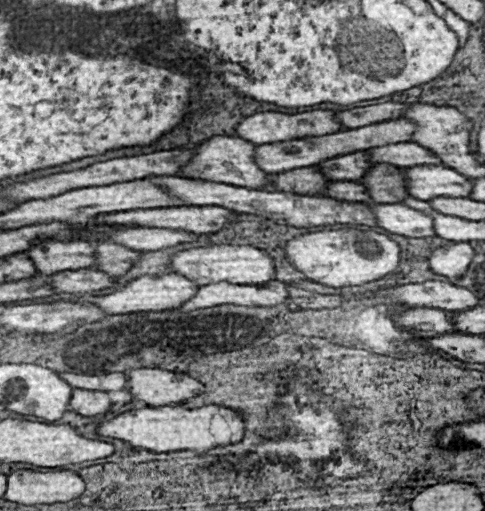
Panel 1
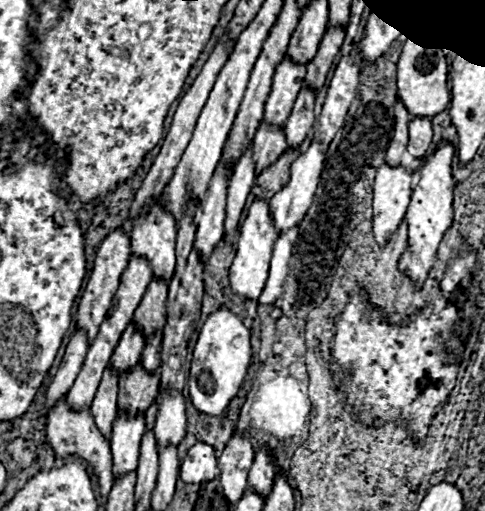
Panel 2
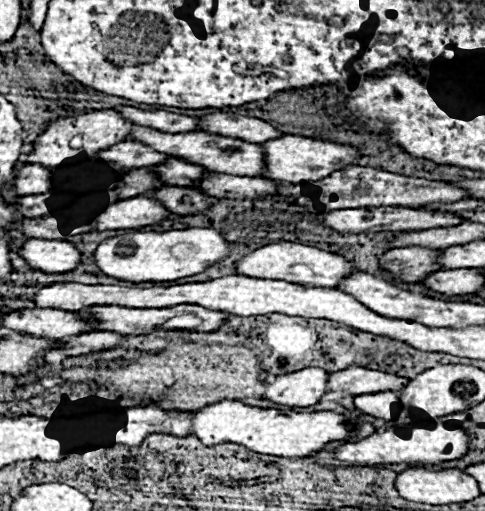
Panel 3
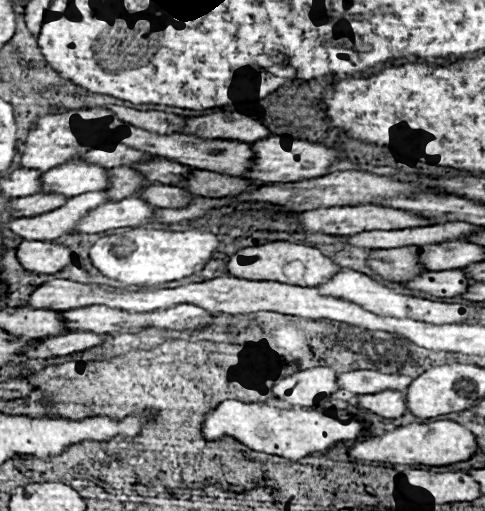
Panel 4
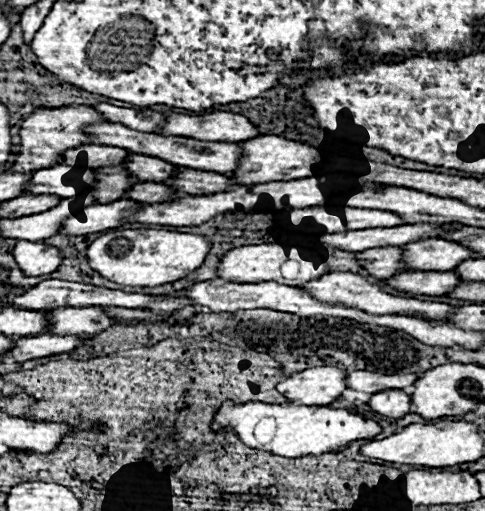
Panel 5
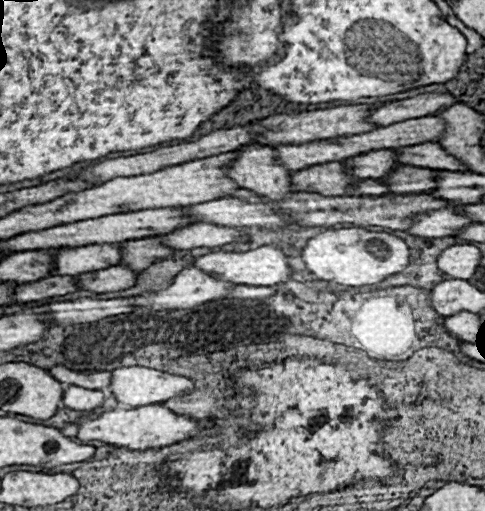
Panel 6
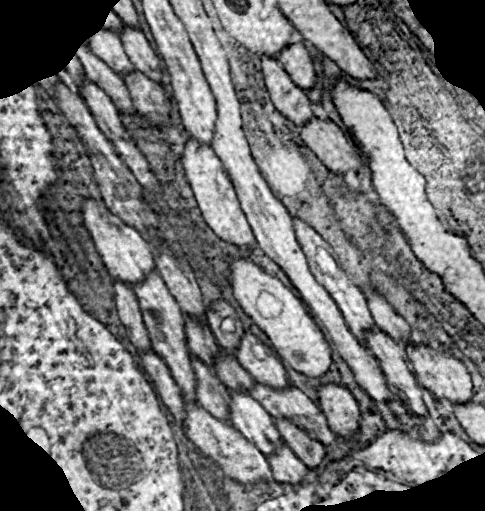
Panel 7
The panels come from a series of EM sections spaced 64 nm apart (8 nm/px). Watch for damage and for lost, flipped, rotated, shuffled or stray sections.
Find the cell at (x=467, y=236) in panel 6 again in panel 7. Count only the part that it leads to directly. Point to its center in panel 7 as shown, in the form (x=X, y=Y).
(x=296, y=405)

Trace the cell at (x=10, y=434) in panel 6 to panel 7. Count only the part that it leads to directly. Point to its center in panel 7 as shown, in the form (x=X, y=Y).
(x=300, y=0)

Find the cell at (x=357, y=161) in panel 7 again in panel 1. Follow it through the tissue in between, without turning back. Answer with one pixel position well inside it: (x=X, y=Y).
(x=155, y=386)

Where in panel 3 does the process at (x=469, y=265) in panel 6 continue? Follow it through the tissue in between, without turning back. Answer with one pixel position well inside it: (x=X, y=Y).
(x=52, y=257)

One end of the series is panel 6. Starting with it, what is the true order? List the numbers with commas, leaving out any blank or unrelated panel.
6, 2, 1, 5, 4, 3, 7

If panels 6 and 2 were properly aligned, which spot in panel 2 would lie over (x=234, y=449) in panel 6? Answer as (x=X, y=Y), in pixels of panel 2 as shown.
(x=433, y=292)

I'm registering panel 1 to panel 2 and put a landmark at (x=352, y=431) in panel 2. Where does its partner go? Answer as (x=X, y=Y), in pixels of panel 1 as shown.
(x=387, y=402)

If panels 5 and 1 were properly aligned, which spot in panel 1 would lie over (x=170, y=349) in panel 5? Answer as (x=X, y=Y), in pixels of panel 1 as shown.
(x=314, y=349)

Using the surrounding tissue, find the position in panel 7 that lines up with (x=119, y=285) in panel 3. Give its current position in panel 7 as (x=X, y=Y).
(x=335, y=343)

